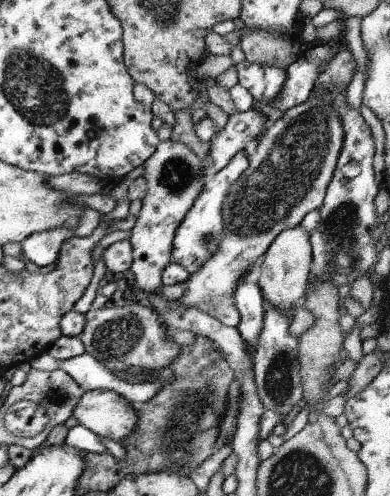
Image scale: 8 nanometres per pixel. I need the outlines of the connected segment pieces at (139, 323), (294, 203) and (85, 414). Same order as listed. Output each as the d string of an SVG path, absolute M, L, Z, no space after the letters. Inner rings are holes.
M127 300L123 306L107 303L99 309L91 307L84 314L83 318L85 318L85 326L83 326L79 338L85 349L85 353L89 353L99 364L104 364L105 368L110 370L114 375L120 376L129 382L142 383L159 380L159 376L154 376L153 373L160 369L169 368L169 364L179 354L181 345L167 340L167 336L170 335L169 328L163 324L161 316L157 314L157 308L153 308L150 303L148 306L139 305L133 300ZM130 367L140 372L132 374L128 370Z
M321 96L307 97L305 102L283 112L275 122L268 122L261 136L248 149L247 168L231 184L223 200L221 218L223 218L224 232L221 234L219 248L213 252L213 256L209 256L205 264L201 264L193 274L189 274L181 298L175 299L175 302L183 304L185 308L202 310L225 326L236 327L240 320L237 308L233 304L233 292L237 288L237 282L248 276L256 259L265 254L277 234L282 230L291 230L299 226L301 219L308 212L320 208L336 168L342 140L341 120L337 112L331 108L329 100L323 100Z
M111 389L84 391L71 412L79 425L120 445L133 432L137 413L130 402Z

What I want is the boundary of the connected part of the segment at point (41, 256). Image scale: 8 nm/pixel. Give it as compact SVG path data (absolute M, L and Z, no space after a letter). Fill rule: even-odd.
M74 227L53 228L27 236L20 242L22 255L37 268L53 264L59 256L59 248L73 235Z

